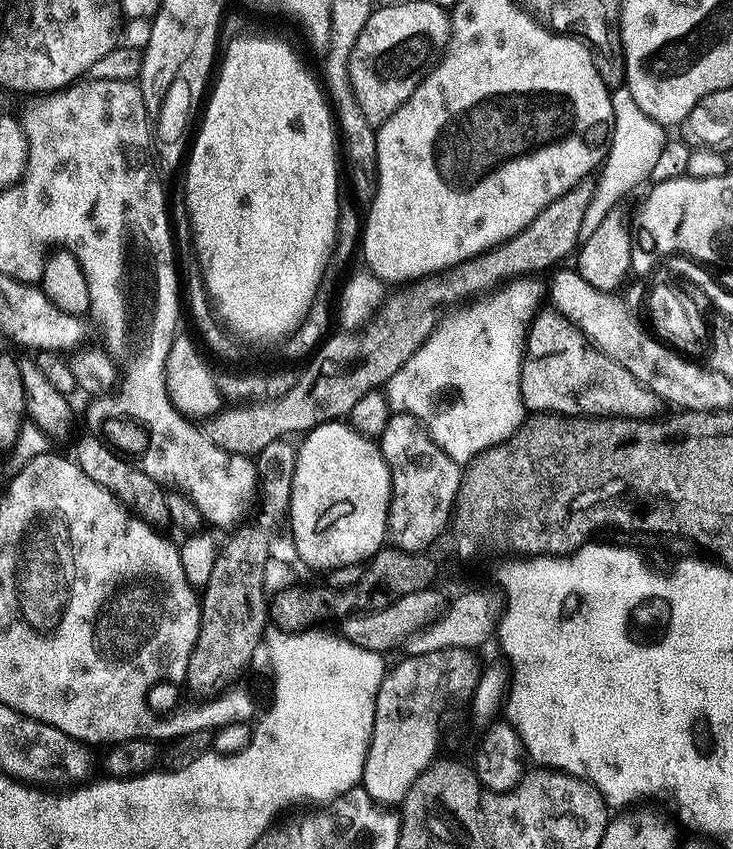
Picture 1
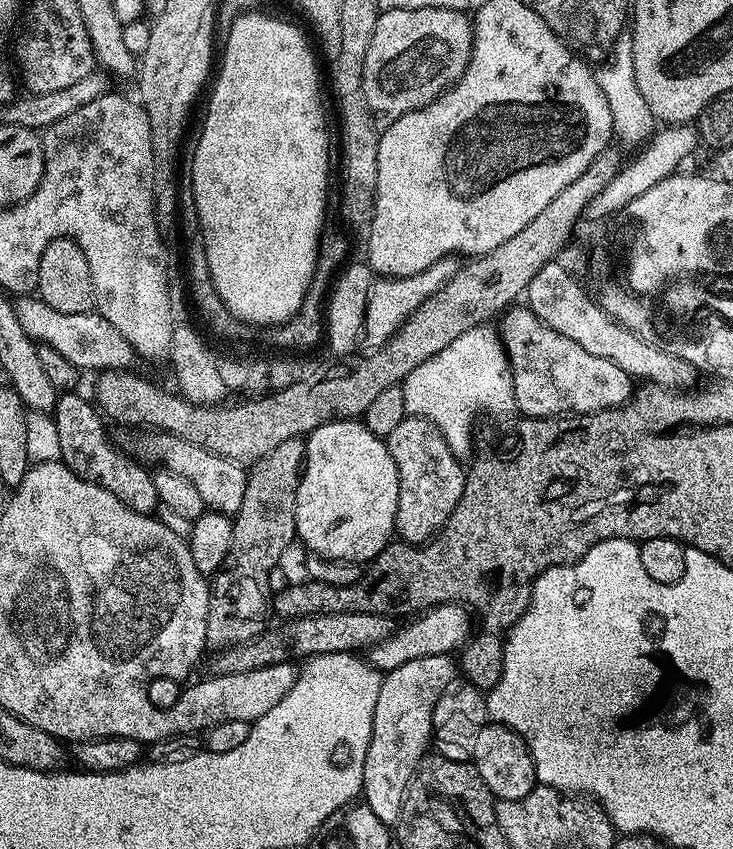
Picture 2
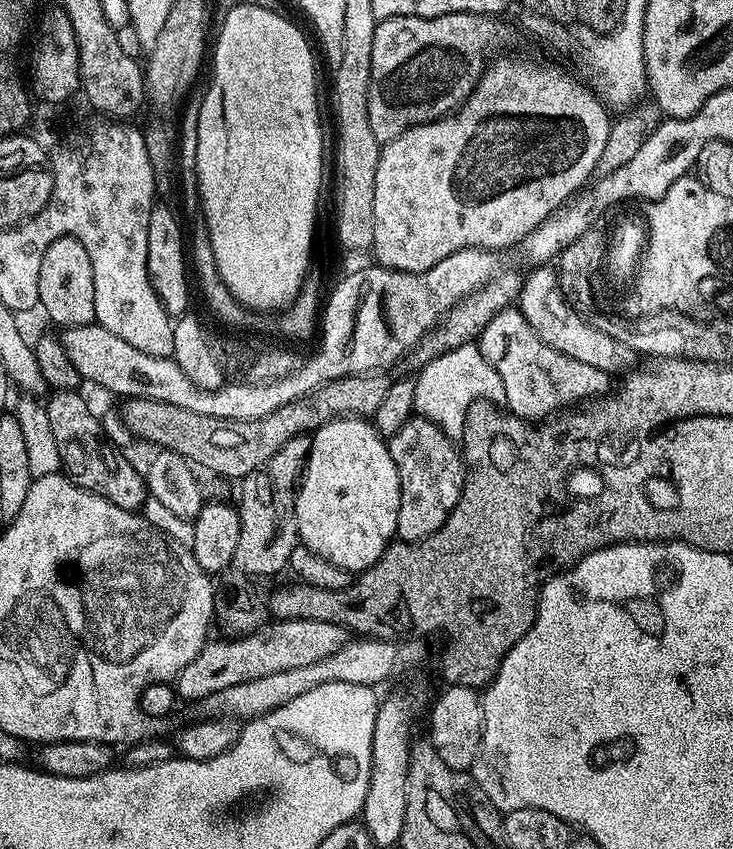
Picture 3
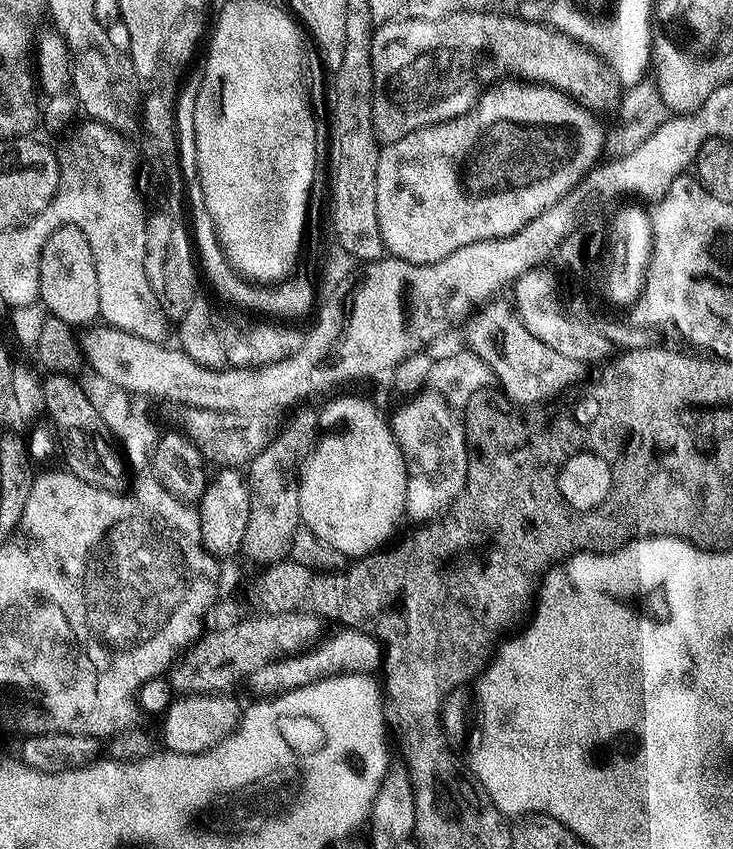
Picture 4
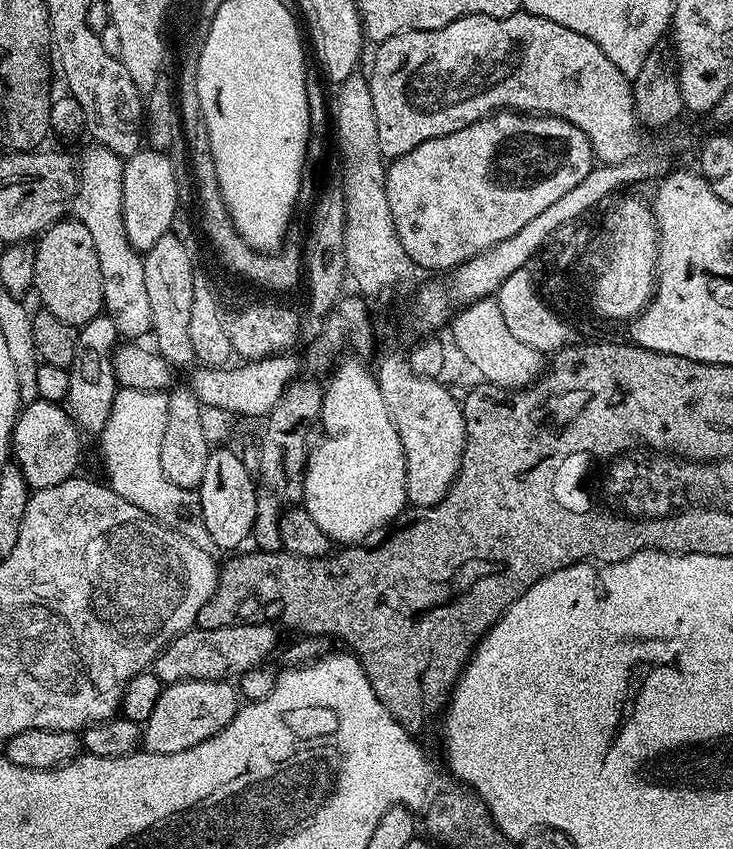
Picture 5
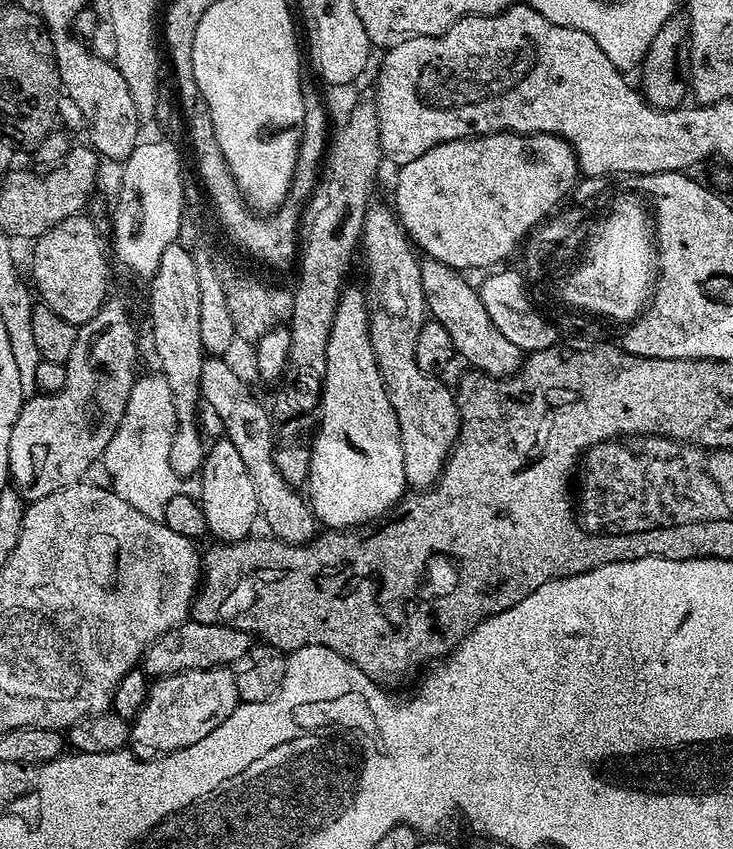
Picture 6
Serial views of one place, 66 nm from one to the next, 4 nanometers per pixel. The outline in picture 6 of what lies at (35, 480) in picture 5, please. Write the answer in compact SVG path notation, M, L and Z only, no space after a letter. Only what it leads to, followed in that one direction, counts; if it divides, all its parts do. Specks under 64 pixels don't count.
M109 298L98 314L90 318L90 322L79 325L74 350L66 365L64 385L54 393L37 394L25 399L18 422L14 422L8 451L8 474L11 487L20 493L22 499L26 502L41 500L46 498L46 494L79 484L87 477L84 475L91 470L92 463L95 460L97 463L103 457L106 446L110 446L110 438L114 438L122 422L122 414L137 379L136 328L132 325L132 316L122 301Z

